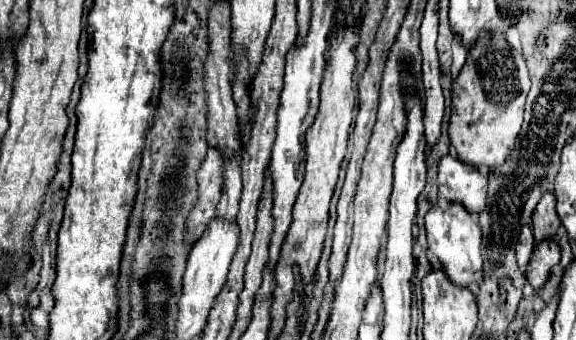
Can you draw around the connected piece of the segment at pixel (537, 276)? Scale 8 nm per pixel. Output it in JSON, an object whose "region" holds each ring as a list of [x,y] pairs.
{"region":[[[544,239],[542,243],[538,243],[536,249],[534,249],[534,255],[528,263],[528,269],[526,269],[528,283],[534,289],[540,289],[546,283],[550,269],[558,261],[560,261],[560,245],[558,245],[556,239]]]}

